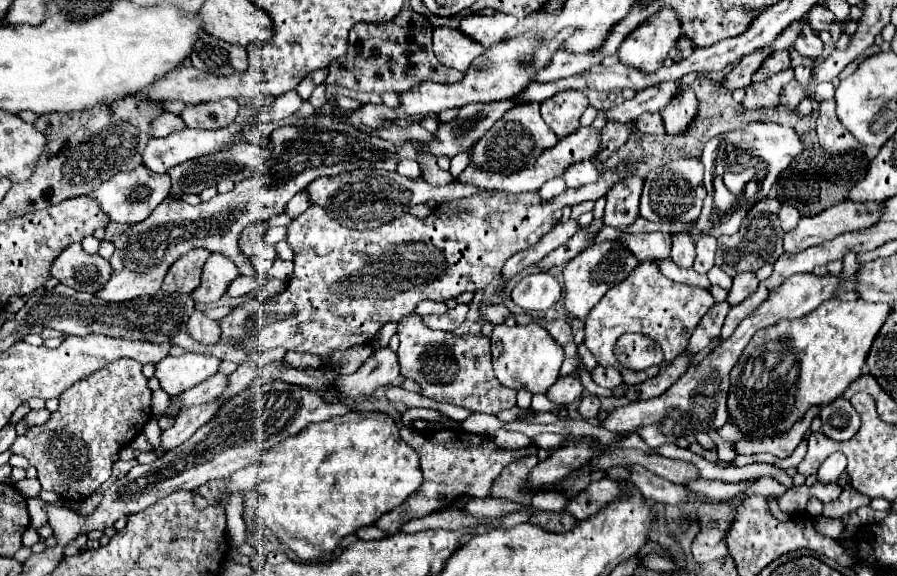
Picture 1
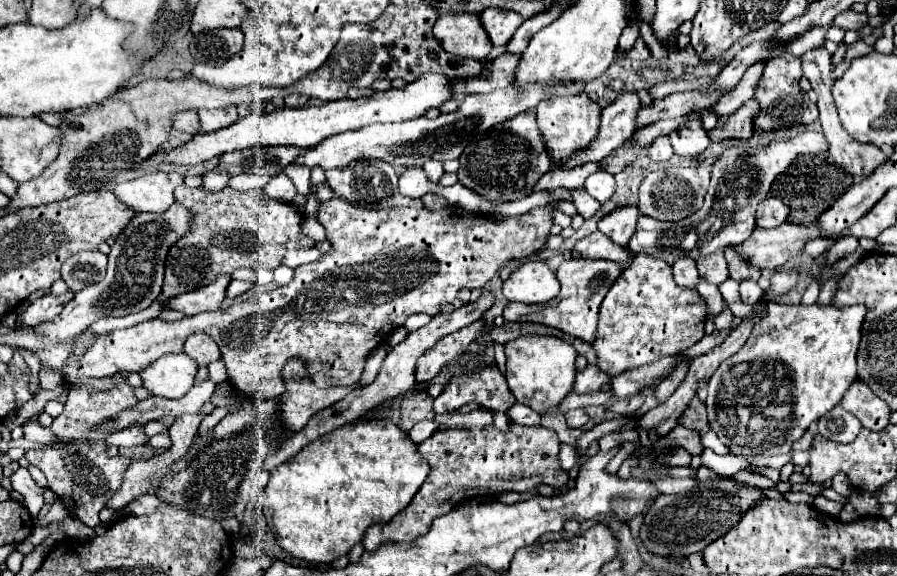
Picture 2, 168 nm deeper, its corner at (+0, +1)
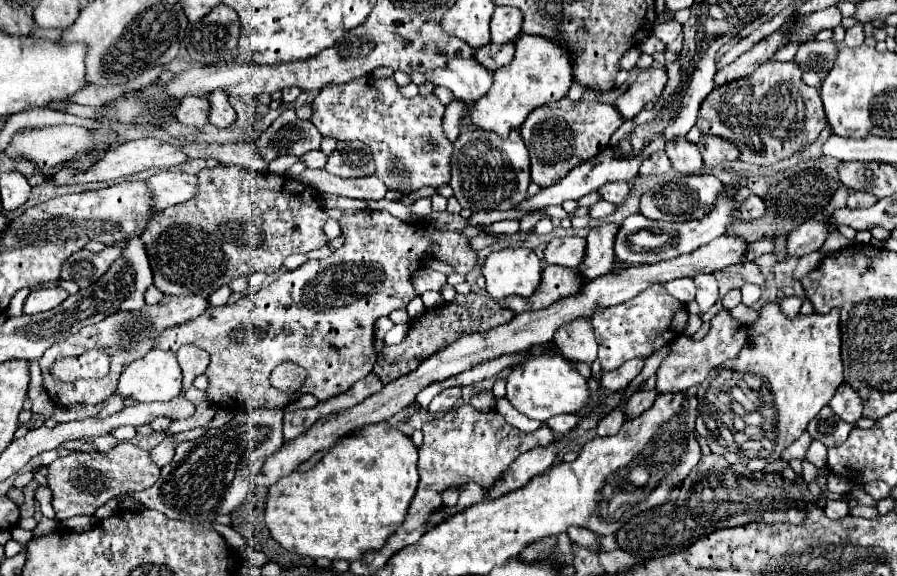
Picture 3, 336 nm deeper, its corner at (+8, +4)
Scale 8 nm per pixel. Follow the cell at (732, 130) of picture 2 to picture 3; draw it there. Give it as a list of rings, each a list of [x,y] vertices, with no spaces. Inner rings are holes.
[[[702,134],[698,140],[698,148],[700,154],[704,158],[704,164],[708,168],[720,166],[728,160],[736,160],[740,150],[736,150],[736,146],[732,146],[732,142],[724,140],[724,138],[712,138],[710,134]]]

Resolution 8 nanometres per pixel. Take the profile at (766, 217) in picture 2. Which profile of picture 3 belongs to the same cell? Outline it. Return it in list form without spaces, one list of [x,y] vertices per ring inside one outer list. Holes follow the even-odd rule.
[[[748,196],[744,202],[742,202],[742,206],[740,206],[740,218],[742,220],[754,220],[754,218],[760,218],[760,216],[764,216],[764,212],[766,212],[766,204],[764,204],[764,200],[760,198],[760,196]]]

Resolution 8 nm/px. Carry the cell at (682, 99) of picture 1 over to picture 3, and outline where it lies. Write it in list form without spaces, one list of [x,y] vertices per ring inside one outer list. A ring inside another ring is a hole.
[[[676,138],[676,140],[668,142],[666,154],[672,162],[672,168],[678,172],[684,172],[684,174],[694,174],[702,166],[698,144],[688,142],[686,138]]]

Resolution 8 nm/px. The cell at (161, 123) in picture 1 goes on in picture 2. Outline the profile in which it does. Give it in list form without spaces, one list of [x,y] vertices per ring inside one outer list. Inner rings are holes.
[[[188,109],[188,111],[180,111],[174,117],[174,129],[186,131],[190,135],[194,135],[200,127],[200,119],[198,119],[198,111],[196,109]]]

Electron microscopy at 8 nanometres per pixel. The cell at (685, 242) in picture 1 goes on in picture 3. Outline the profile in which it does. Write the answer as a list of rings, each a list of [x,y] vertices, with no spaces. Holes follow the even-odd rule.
[[[676,278],[672,282],[666,282],[666,290],[678,298],[684,304],[690,304],[696,296],[696,286],[694,286],[694,278]]]

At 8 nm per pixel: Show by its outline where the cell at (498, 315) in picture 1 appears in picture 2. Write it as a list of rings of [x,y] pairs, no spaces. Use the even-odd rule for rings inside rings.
[[[568,259],[562,261],[556,275],[560,281],[560,293],[558,297],[552,299],[552,303],[546,303],[540,307],[540,311],[534,311],[532,305],[526,303],[508,303],[504,307],[504,319],[506,321],[534,321],[534,323],[542,323],[554,329],[560,329],[564,335],[574,337],[574,339],[582,339],[586,343],[594,343],[596,339],[596,327],[598,327],[598,307],[604,299],[604,295],[608,293],[608,289],[614,285],[614,281],[618,279],[620,273],[620,265],[612,263],[612,261],[580,261],[580,259]]]

